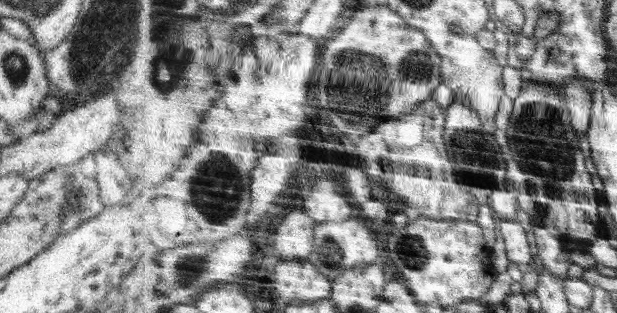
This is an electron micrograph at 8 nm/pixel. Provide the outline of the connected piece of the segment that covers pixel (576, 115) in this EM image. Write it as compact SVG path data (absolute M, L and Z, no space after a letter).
M584 79L568 81L563 87L565 104L571 111L573 128L586 135L590 131L592 113L594 113L594 94L590 92Z

